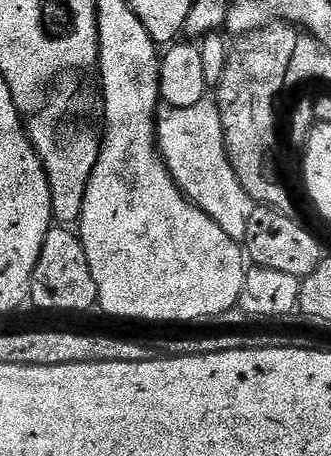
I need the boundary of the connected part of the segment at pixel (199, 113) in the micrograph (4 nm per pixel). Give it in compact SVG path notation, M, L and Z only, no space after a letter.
M205 100L190 108L164 108L156 120L156 148L176 187L226 232L243 240L254 209L252 197L238 184L238 176L224 147L224 129L215 101Z

